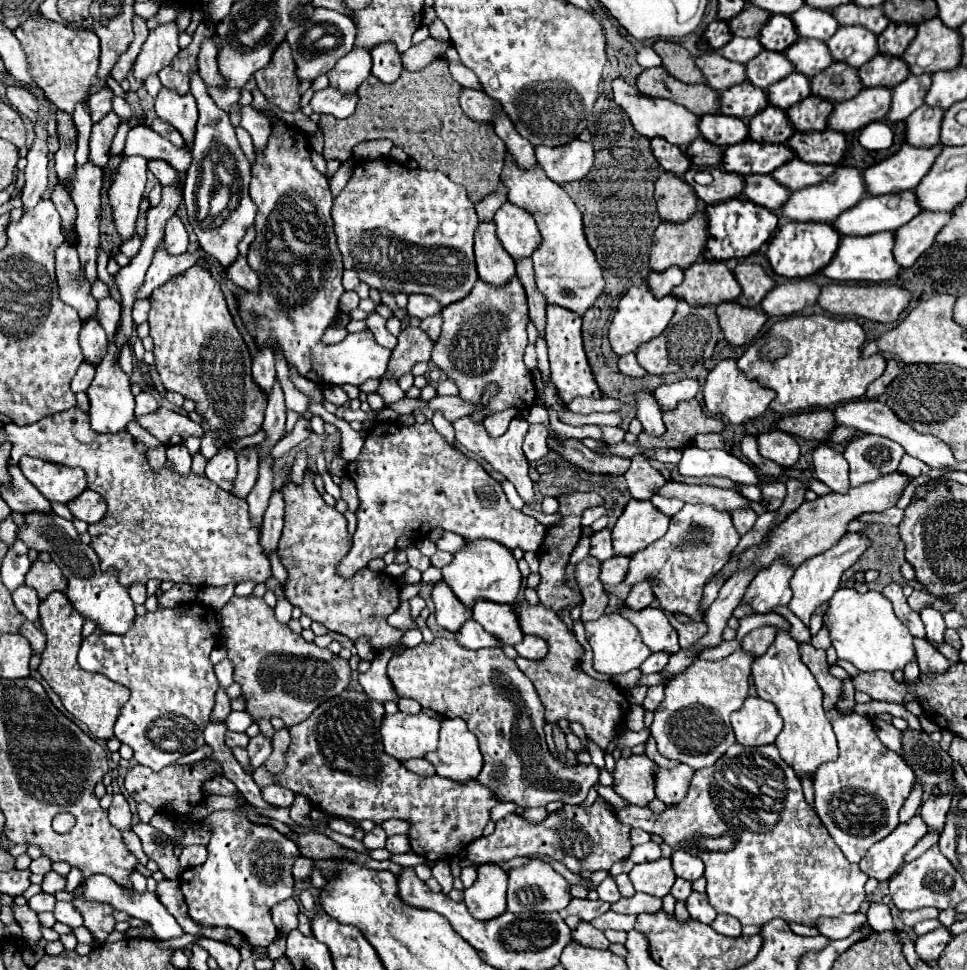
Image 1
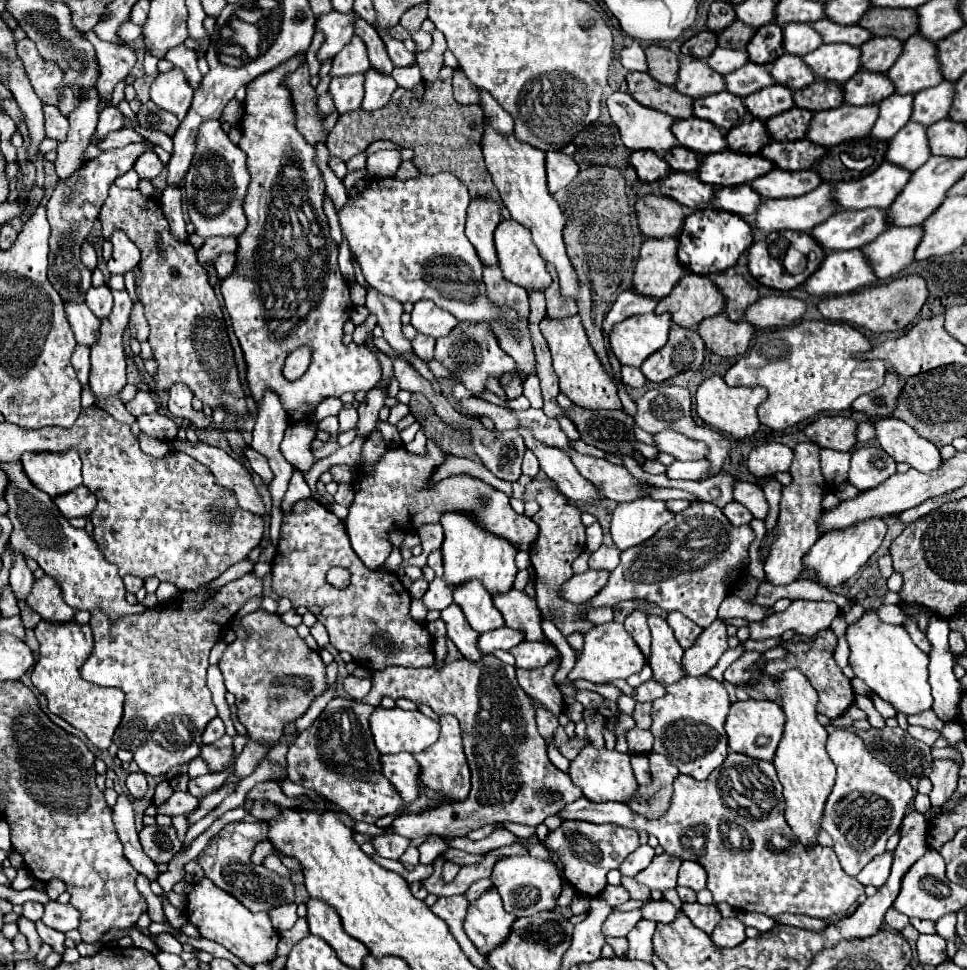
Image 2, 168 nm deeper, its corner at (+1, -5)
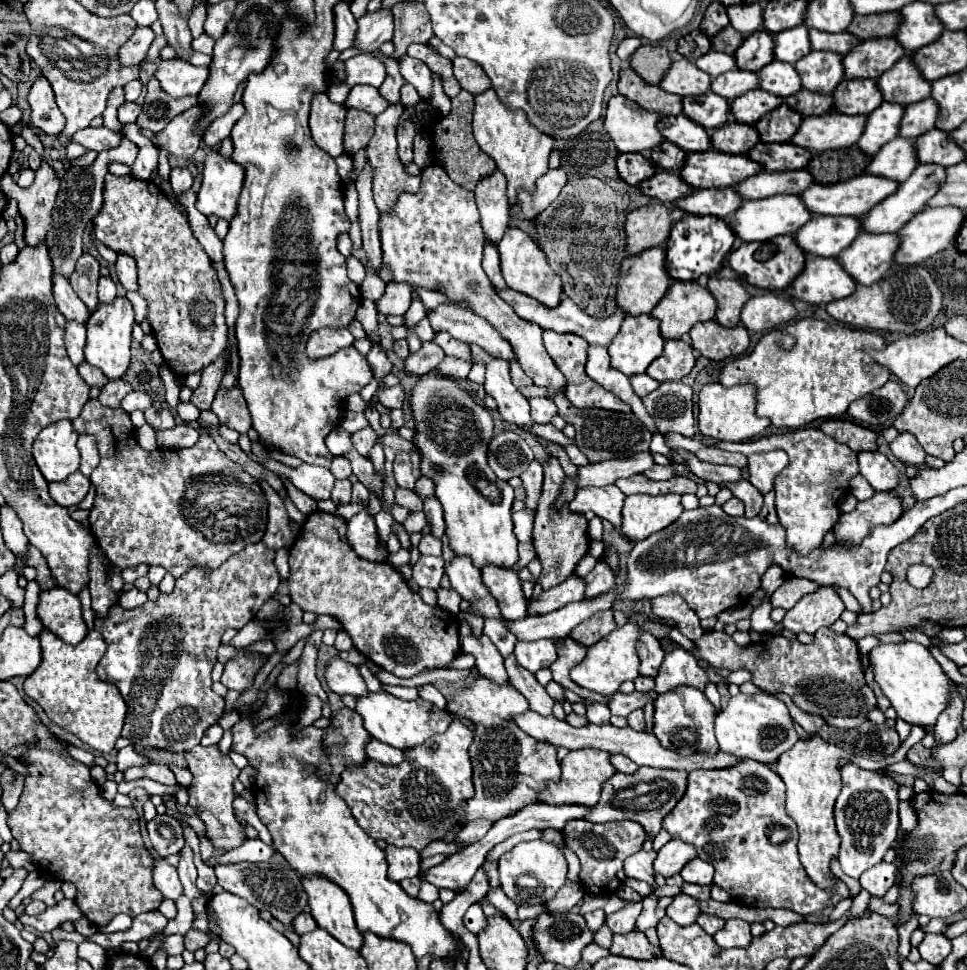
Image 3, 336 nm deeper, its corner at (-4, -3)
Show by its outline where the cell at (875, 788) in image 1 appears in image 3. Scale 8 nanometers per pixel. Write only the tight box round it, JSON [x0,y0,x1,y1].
[834,764,900,878]

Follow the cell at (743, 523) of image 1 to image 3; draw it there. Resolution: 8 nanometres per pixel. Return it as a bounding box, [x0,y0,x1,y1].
[722,498,744,516]

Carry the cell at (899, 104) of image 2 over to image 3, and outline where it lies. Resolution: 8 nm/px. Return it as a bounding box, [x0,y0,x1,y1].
[858,102,904,154]

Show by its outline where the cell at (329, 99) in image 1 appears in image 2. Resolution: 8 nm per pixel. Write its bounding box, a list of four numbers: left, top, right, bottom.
[329,74,365,114]

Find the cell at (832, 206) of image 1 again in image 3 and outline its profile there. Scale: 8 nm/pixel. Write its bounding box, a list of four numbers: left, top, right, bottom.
[730,194,812,242]

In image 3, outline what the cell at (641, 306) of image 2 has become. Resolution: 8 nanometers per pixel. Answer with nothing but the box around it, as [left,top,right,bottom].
[500,288,626,348]

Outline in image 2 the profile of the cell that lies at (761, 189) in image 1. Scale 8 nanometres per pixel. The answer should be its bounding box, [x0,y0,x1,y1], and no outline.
[711,184,761,216]

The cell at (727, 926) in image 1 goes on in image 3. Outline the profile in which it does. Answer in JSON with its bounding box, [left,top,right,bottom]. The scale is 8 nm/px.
[714,920,750,948]

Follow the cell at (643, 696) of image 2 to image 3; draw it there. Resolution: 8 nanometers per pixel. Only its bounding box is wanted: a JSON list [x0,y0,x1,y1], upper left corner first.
[610,690,658,716]

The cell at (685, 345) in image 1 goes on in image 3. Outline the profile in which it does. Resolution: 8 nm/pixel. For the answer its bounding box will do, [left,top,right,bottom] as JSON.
[648,338,696,382]

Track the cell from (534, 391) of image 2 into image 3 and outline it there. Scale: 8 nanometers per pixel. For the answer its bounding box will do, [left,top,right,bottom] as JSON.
[530,398,558,424]

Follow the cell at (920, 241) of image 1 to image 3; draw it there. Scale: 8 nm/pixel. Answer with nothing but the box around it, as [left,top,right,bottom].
[840,234,900,284]

